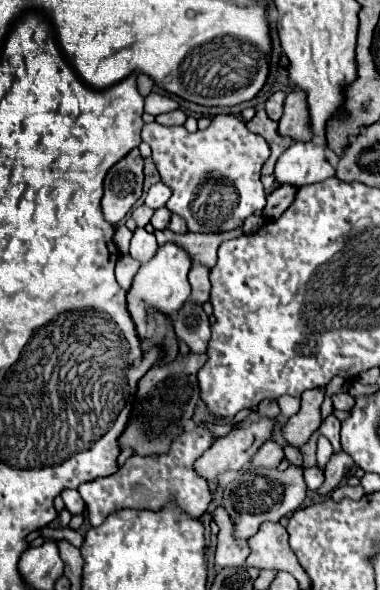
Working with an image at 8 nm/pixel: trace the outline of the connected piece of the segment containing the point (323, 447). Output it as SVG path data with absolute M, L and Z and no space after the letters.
M319 436L316 451L317 466L323 470L333 452L333 447L328 439L324 436Z

